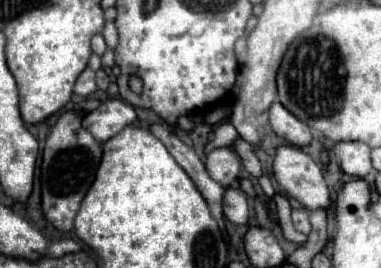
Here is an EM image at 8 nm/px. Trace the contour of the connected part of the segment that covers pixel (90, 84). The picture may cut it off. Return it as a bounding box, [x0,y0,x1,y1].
[73,67,97,97]

